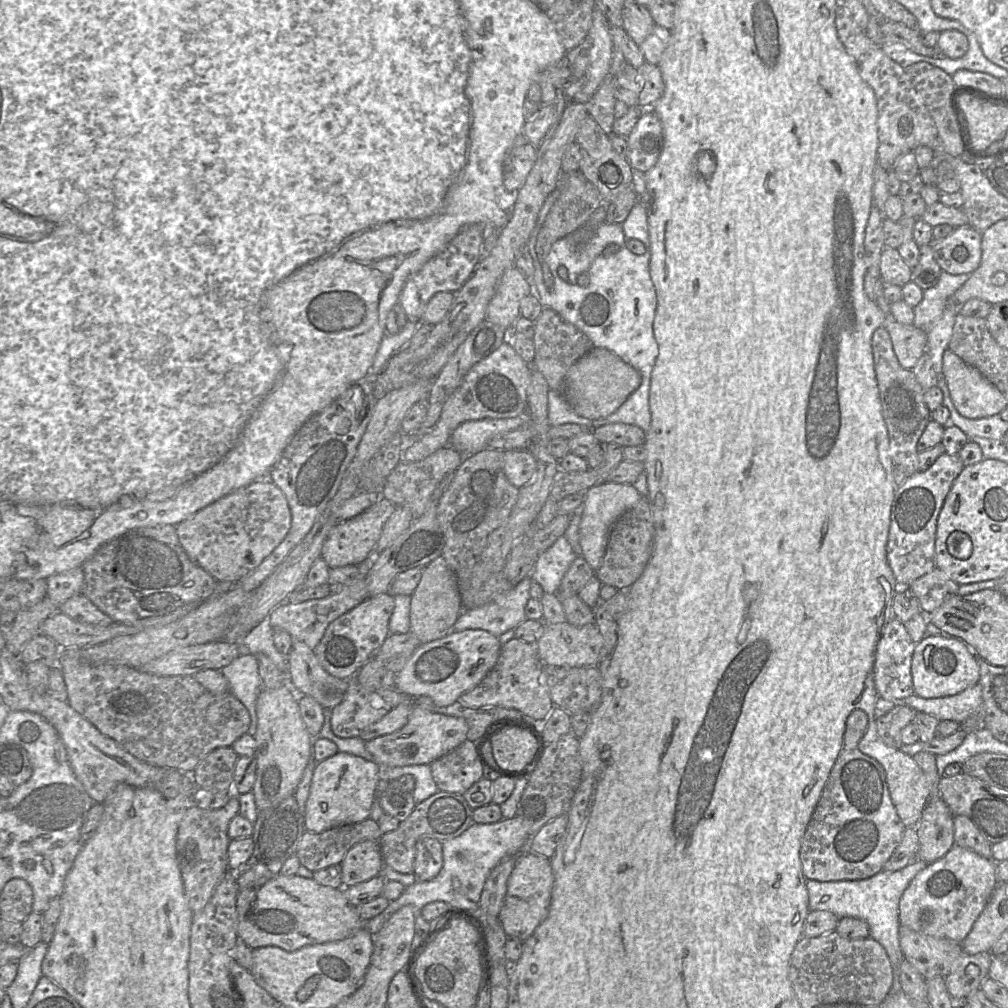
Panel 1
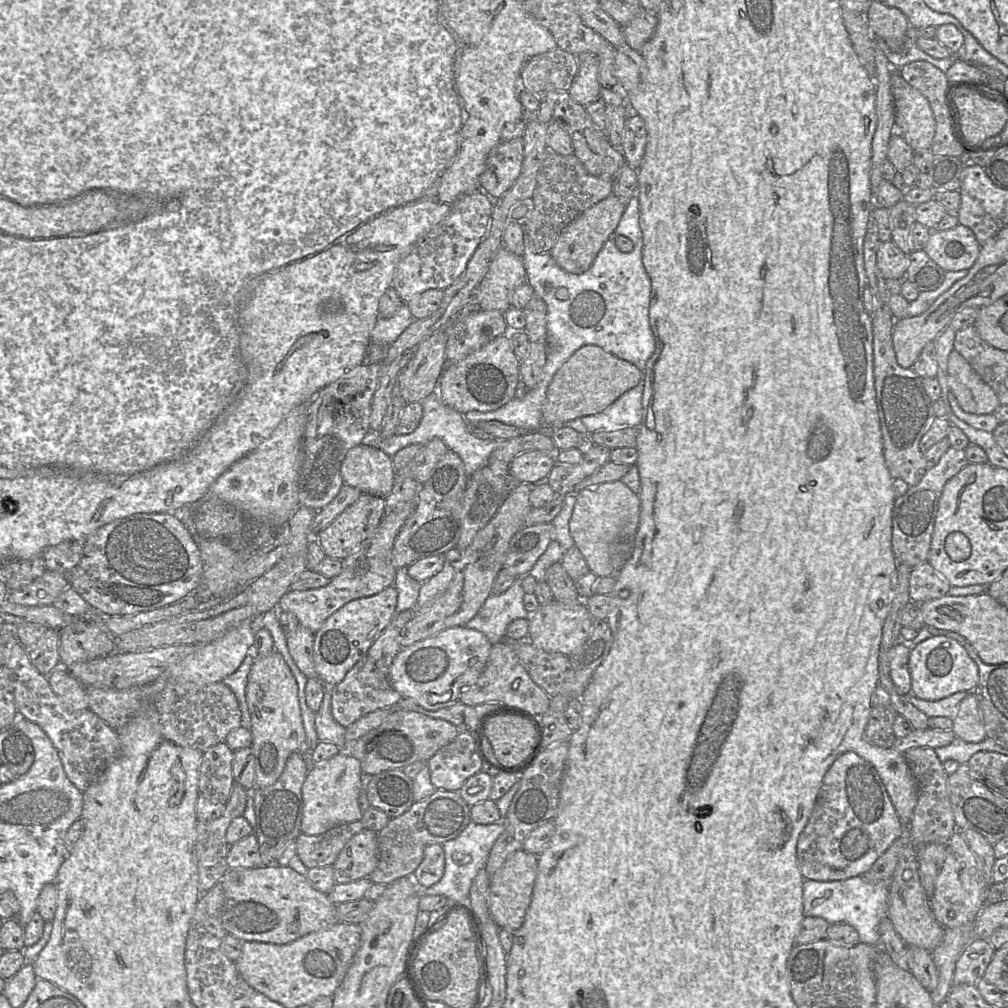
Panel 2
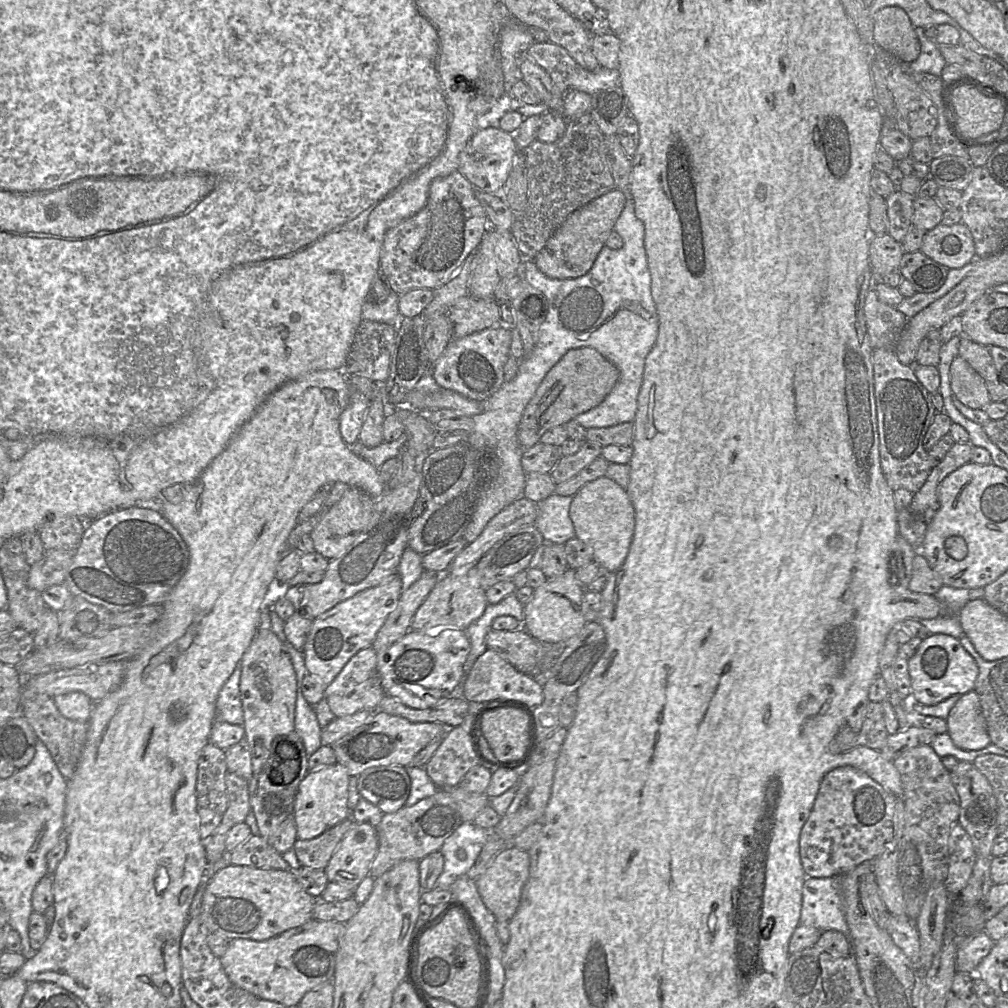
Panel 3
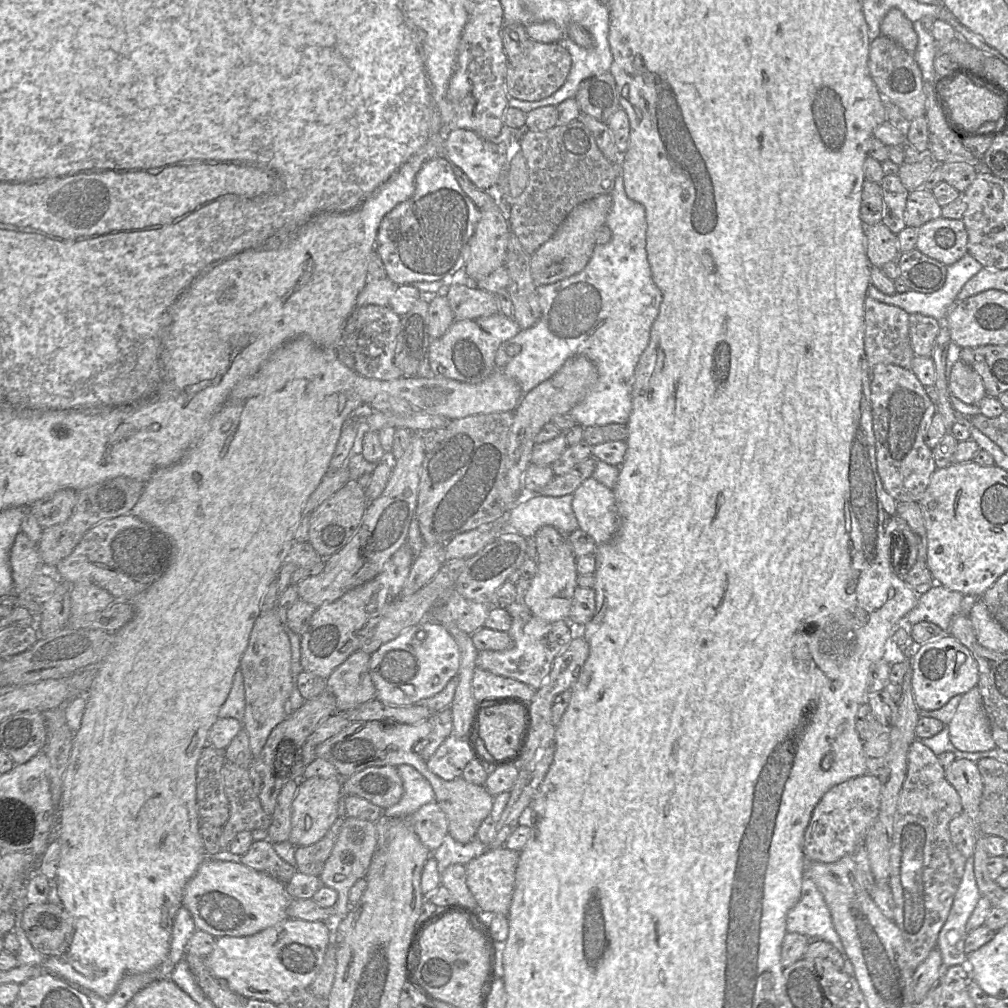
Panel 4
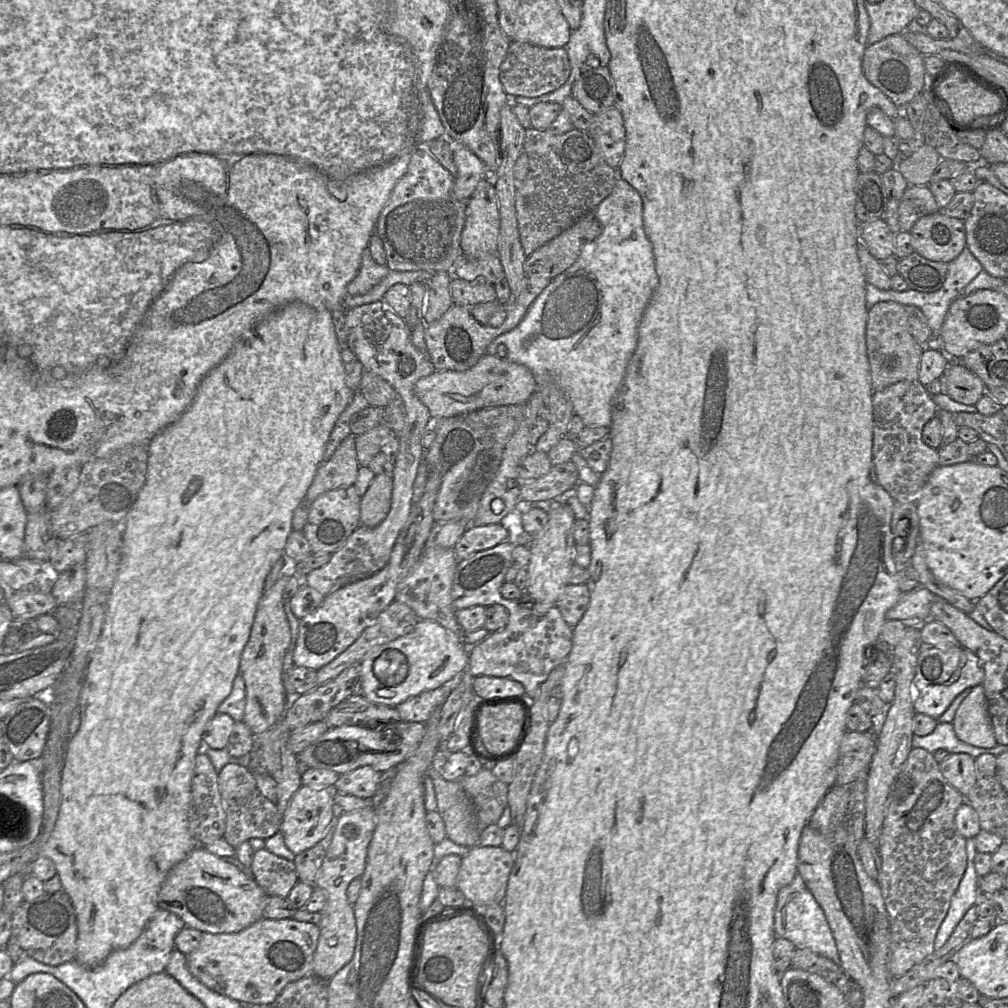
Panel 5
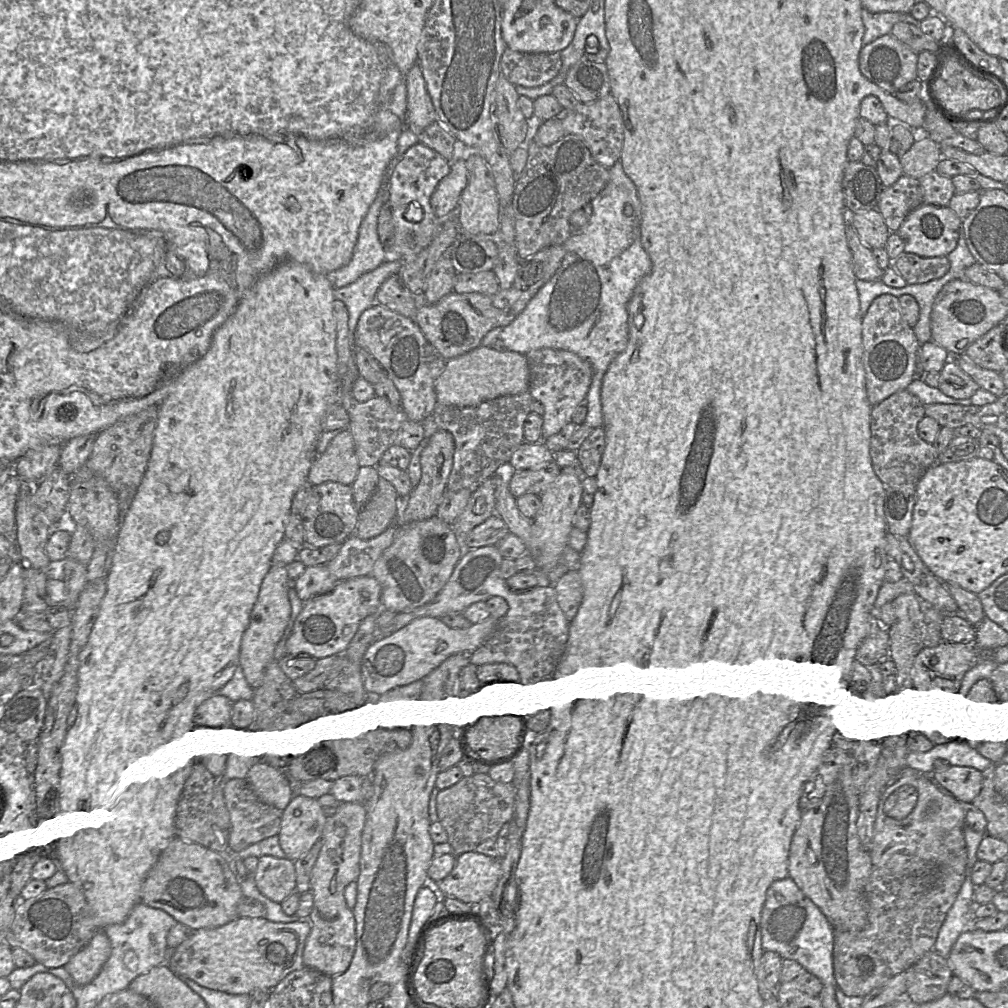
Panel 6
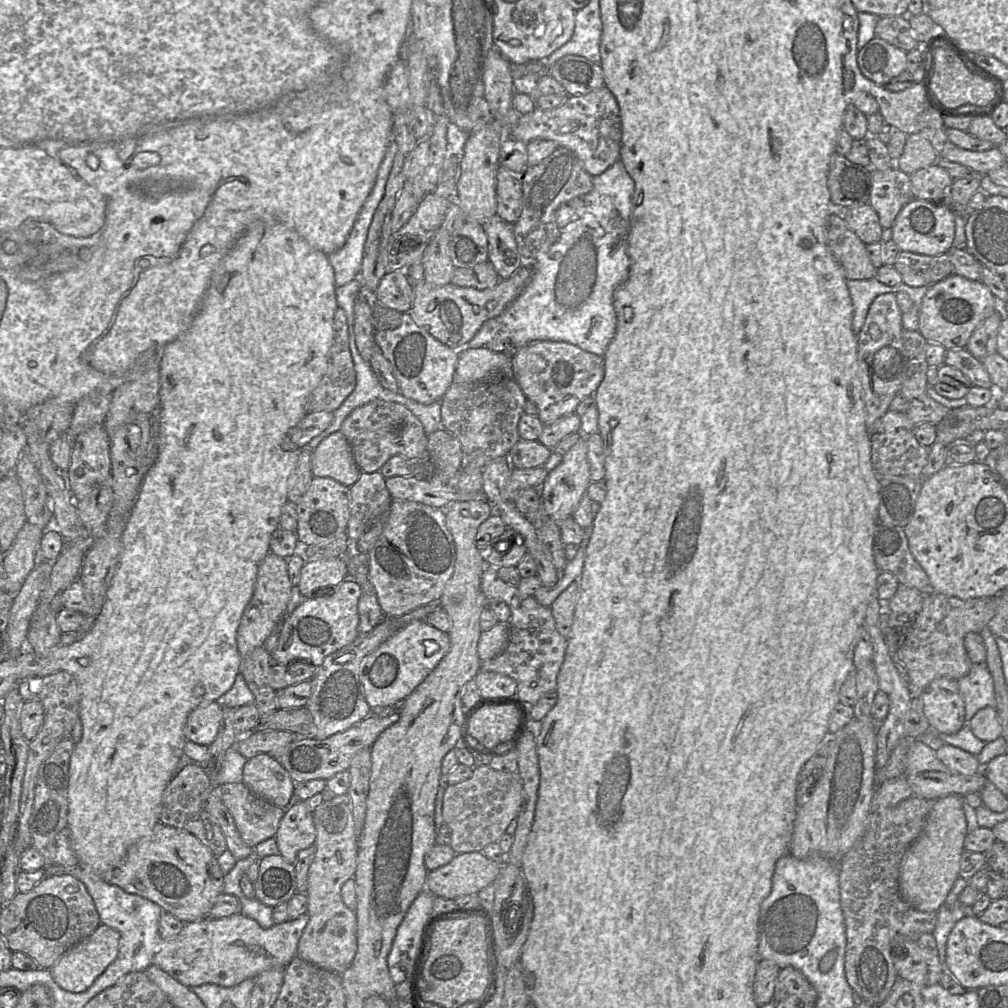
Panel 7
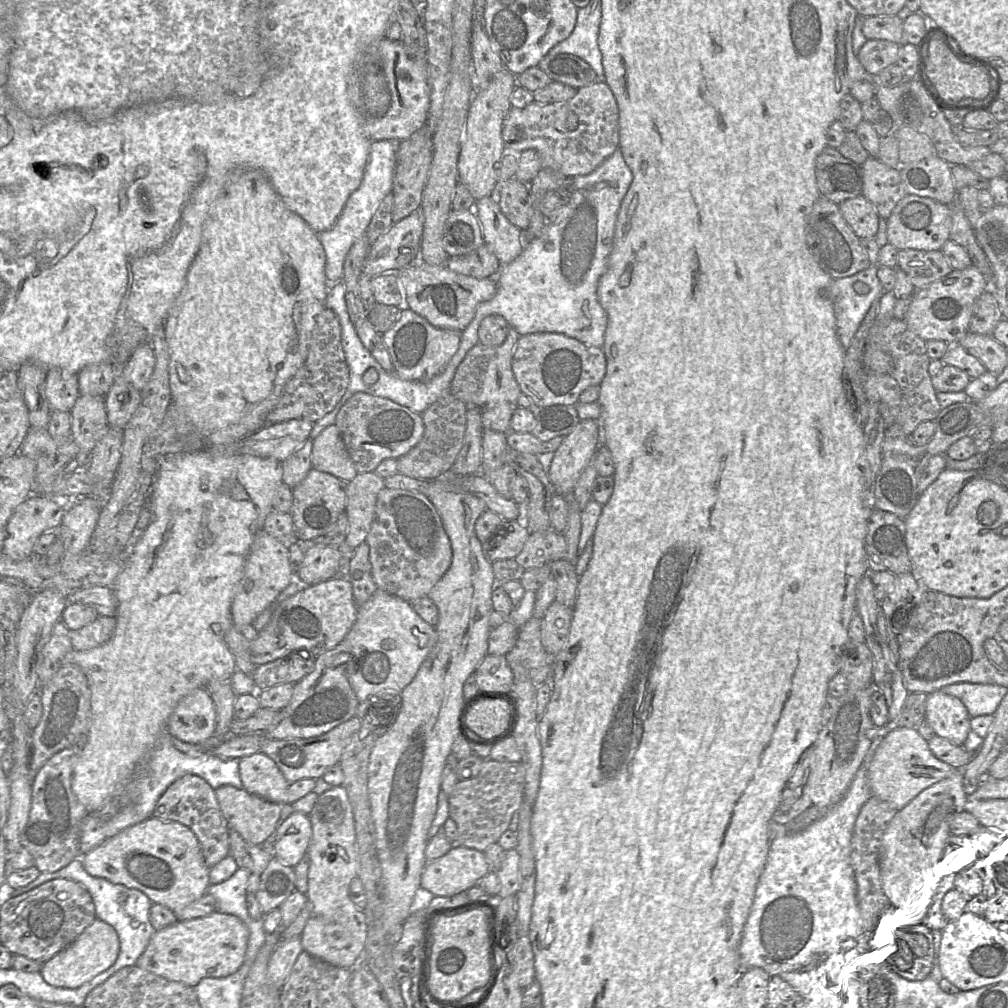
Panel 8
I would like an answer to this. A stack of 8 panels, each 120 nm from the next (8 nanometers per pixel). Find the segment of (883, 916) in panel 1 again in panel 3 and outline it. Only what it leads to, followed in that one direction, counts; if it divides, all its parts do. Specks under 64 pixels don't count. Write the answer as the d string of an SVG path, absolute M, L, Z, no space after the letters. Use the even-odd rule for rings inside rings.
M806 877L802 888L800 925L824 932L836 930L851 942L846 923L838 878Z

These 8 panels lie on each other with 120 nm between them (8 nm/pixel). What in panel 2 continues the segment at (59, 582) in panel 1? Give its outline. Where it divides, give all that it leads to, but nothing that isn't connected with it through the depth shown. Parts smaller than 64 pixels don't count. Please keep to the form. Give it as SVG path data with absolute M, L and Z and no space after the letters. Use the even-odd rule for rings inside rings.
M69 540L47 547L42 553L46 569L69 575L83 556L84 543Z

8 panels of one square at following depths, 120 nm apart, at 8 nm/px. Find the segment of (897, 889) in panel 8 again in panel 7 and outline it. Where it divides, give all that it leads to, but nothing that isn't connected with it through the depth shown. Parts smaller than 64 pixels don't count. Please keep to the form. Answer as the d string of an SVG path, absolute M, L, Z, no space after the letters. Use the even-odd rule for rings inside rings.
M950 794L935 800L926 825L919 837L905 852L899 873L902 899L921 912L936 912L945 902L956 879L960 876L960 858L967 835L967 821L961 796Z

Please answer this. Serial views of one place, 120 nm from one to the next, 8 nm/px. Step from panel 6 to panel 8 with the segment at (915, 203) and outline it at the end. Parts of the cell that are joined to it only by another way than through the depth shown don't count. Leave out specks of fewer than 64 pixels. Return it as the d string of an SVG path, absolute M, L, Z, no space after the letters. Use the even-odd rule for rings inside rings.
M869 156L861 164L863 187L862 195L870 201L879 216L888 219L895 205L907 194L898 168L892 168L882 163L877 157Z

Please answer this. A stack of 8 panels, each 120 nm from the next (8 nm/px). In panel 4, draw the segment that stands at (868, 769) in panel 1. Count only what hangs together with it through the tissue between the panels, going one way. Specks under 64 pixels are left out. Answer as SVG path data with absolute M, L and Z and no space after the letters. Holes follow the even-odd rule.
M866 774L851 778L830 788L817 803L803 837L806 862L833 863L865 845L868 829L878 816L881 783L877 775Z

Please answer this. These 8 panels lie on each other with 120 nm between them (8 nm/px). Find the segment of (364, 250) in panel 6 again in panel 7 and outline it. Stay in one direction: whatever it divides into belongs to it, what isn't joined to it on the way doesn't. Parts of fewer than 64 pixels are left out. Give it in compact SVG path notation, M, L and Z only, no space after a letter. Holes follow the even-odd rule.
M392 138L379 165L375 183L356 217L345 244L340 249L327 255L334 270L334 280L337 287L360 277L368 229L384 196L387 179L396 153L397 144Z

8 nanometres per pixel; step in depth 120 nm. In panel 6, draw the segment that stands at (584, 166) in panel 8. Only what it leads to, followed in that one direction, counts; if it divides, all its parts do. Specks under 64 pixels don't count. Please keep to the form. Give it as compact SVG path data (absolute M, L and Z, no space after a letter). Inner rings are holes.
M611 93L592 103L580 102L574 109L563 108L555 118L560 120L566 135L575 134L583 139L594 160L603 167L609 169L620 160L624 142L624 122L617 101Z

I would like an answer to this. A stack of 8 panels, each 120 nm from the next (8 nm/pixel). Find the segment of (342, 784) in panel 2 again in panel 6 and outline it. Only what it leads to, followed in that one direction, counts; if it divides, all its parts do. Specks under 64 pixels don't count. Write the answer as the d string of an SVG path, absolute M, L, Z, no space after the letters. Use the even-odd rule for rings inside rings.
M296 792L284 809L279 844L292 861L306 854L321 838L326 815L316 798Z

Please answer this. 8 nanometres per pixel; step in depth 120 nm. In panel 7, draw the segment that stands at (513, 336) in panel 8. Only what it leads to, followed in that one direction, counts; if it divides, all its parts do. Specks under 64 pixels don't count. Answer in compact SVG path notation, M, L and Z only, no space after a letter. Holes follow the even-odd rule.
M514 378L492 382L452 382L441 401L441 426L461 445L461 469L483 470L491 461L507 456L519 441L518 422L527 398Z

